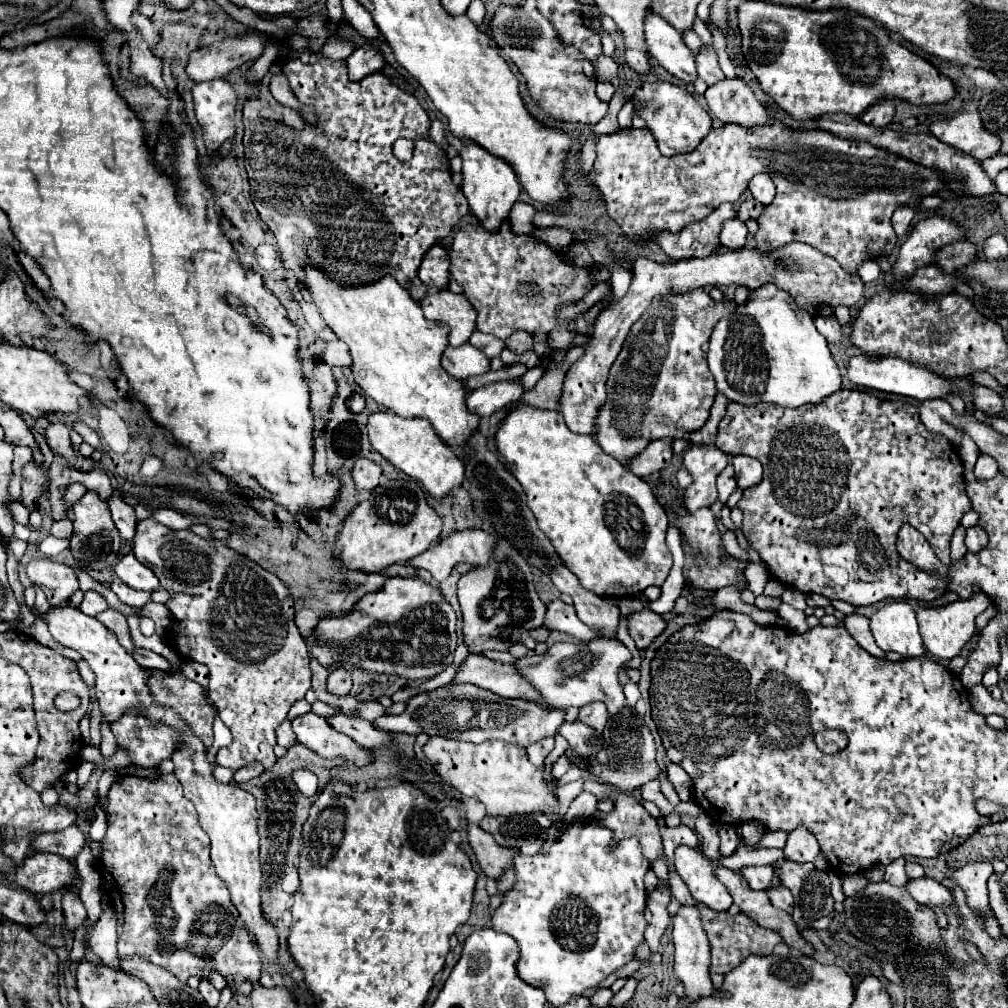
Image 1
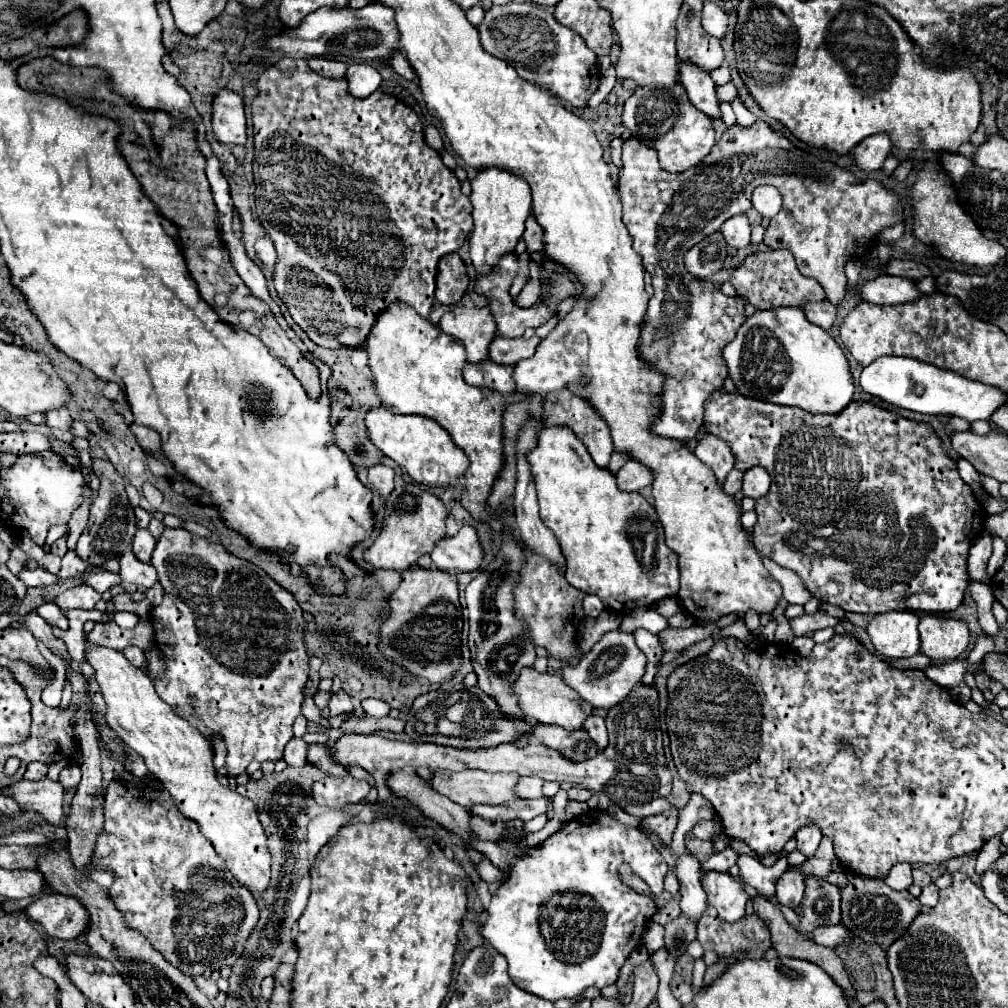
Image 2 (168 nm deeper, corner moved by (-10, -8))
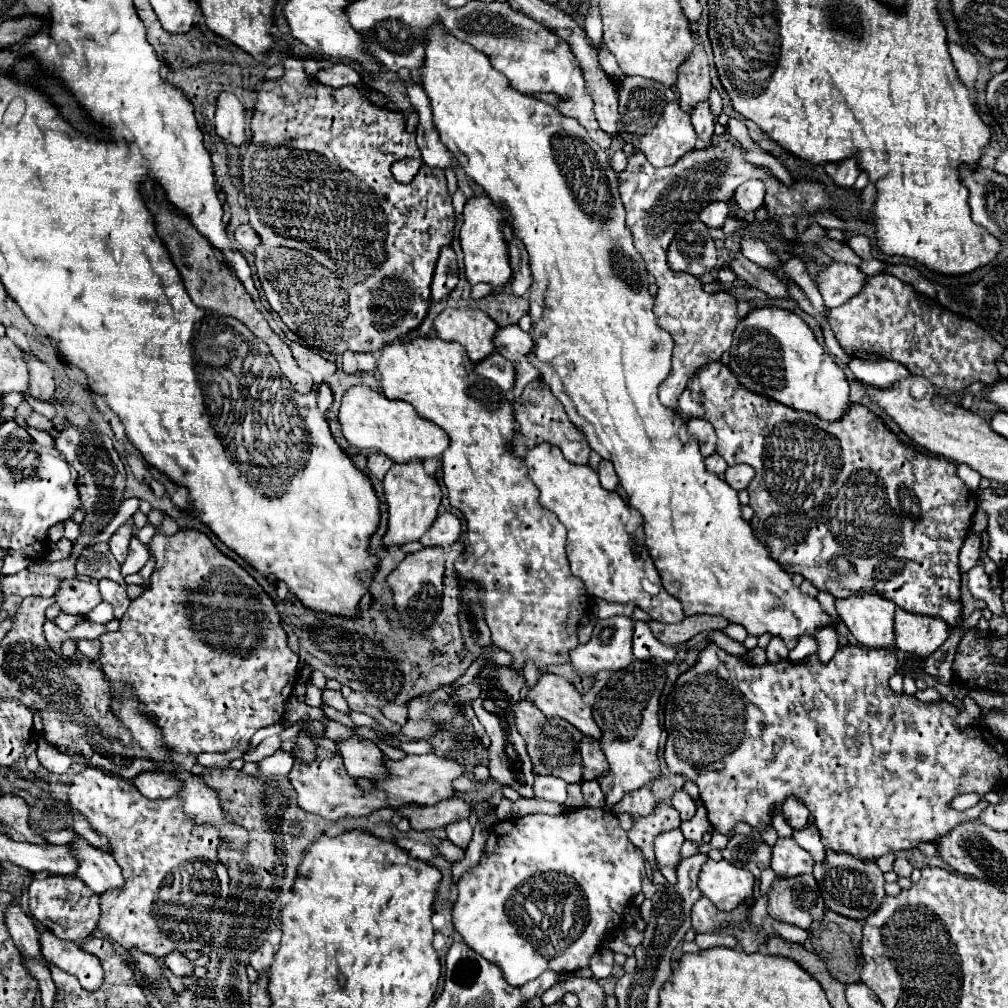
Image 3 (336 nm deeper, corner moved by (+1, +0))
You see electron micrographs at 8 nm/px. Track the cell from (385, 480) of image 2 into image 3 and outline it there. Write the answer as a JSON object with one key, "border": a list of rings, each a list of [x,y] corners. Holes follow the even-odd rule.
{"border":[[[372,452],[370,456],[368,456],[368,470],[370,470],[370,474],[374,474],[376,478],[384,478],[384,474],[388,472],[388,468],[392,466],[394,462],[386,456],[386,454],[382,454],[382,452]]]}

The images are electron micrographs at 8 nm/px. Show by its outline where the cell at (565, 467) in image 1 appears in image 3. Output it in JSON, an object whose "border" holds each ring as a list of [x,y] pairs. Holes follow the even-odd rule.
{"border":[[[538,444],[528,450],[526,464],[532,482],[540,490],[540,504],[554,512],[568,530],[566,556],[570,570],[584,582],[588,594],[618,604],[632,602],[658,622],[680,622],[684,618],[682,606],[674,596],[664,592],[661,578],[644,546],[640,514],[628,510],[616,492],[604,490],[598,474],[590,466],[568,464],[552,444]]]}

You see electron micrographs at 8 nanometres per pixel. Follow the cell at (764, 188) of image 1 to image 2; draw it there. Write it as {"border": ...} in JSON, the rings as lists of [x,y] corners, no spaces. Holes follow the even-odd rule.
{"border":[[[759,186],[753,192],[753,208],[767,218],[773,218],[781,210],[781,194],[775,186]]]}

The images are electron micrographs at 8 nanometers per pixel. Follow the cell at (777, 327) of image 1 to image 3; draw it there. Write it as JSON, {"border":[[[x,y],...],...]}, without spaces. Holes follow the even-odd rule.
{"border":[[[758,308],[738,322],[728,366],[748,390],[828,422],[840,420],[852,404],[842,368],[816,342],[804,320],[782,308]]]}

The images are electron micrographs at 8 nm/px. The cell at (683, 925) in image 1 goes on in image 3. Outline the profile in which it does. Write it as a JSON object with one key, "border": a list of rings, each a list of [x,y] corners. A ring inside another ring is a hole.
{"border":[[[680,828],[676,830],[668,830],[662,832],[660,836],[656,836],[654,840],[654,854],[658,864],[668,864],[668,866],[678,866],[680,864],[680,848],[684,844],[684,836],[680,832]]]}

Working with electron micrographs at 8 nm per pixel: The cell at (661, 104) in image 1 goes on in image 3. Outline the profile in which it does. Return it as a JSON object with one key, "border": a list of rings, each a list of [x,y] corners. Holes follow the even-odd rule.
{"border":[[[630,76],[620,82],[618,98],[622,130],[630,136],[630,142],[644,152],[652,166],[672,166],[676,164],[676,160],[680,160],[686,152],[694,148],[696,132],[692,128],[690,116],[686,112],[680,112],[678,96],[670,88],[664,88],[662,84],[656,84],[648,78]]]}

